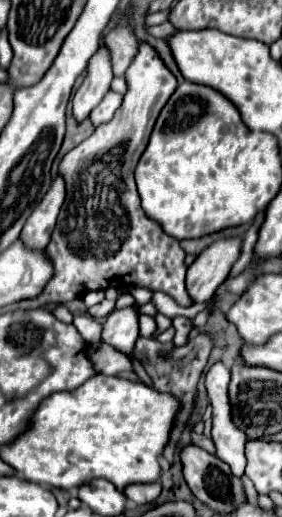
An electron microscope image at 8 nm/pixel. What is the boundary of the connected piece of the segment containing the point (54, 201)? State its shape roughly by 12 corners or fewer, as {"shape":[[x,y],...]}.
{"shape":[[57,176],[19,236],[43,250],[55,228],[65,184]]}

